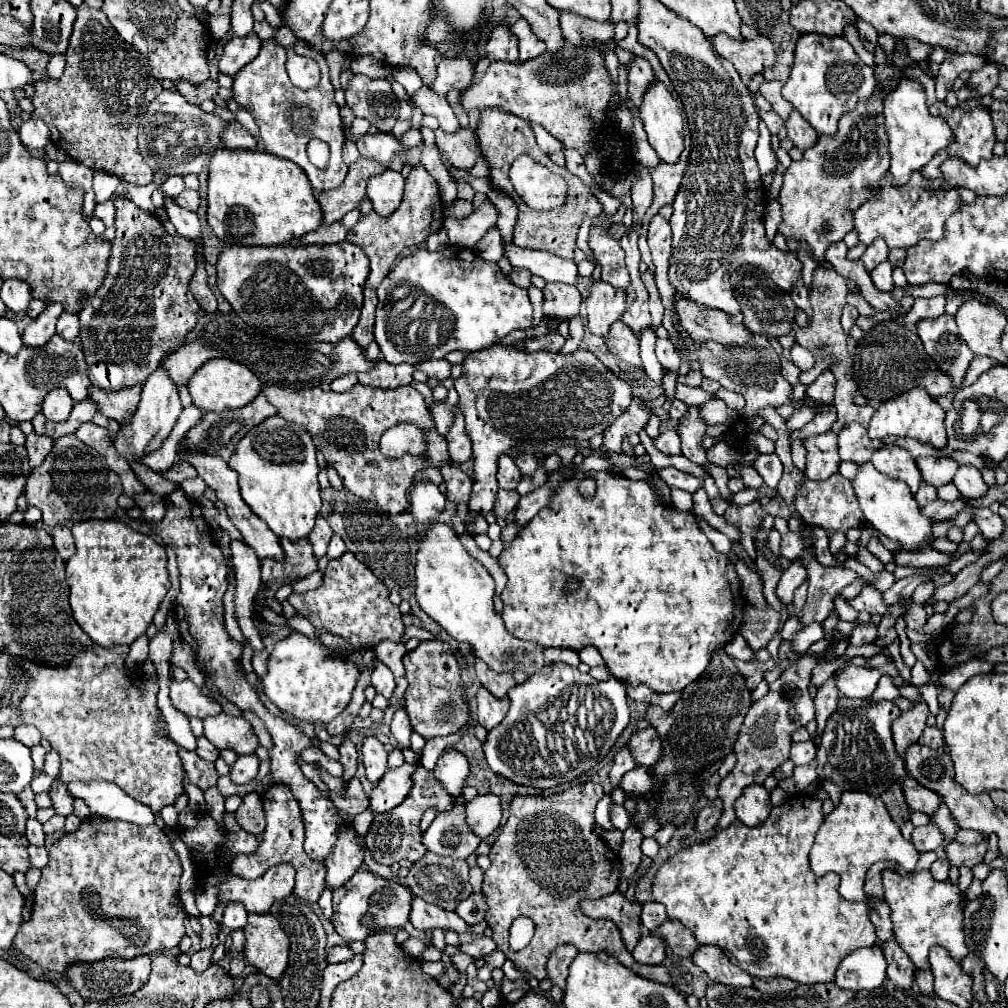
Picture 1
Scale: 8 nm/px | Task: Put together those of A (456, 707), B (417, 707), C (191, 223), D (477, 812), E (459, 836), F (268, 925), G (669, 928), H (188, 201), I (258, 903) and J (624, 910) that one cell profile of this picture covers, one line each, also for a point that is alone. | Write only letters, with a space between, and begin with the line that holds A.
A B
C
D
E
F
G
H
I
J

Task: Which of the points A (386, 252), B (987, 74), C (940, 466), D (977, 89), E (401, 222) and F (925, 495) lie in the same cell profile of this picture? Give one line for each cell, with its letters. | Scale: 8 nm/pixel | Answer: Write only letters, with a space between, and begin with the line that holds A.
A E
B D
C
F

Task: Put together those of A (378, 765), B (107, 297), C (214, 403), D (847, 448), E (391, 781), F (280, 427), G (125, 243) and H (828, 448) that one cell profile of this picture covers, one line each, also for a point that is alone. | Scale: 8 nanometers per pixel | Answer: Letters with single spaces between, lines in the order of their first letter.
A
B G
C
D
E
F
H

